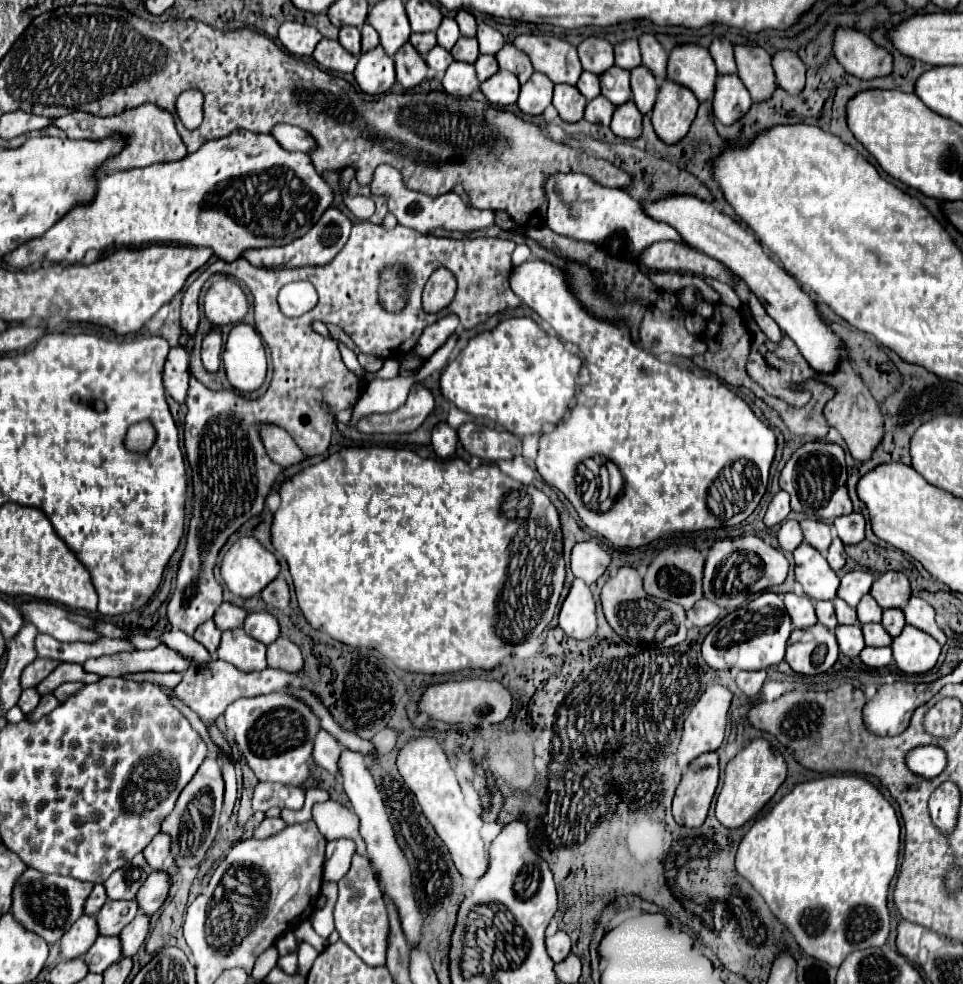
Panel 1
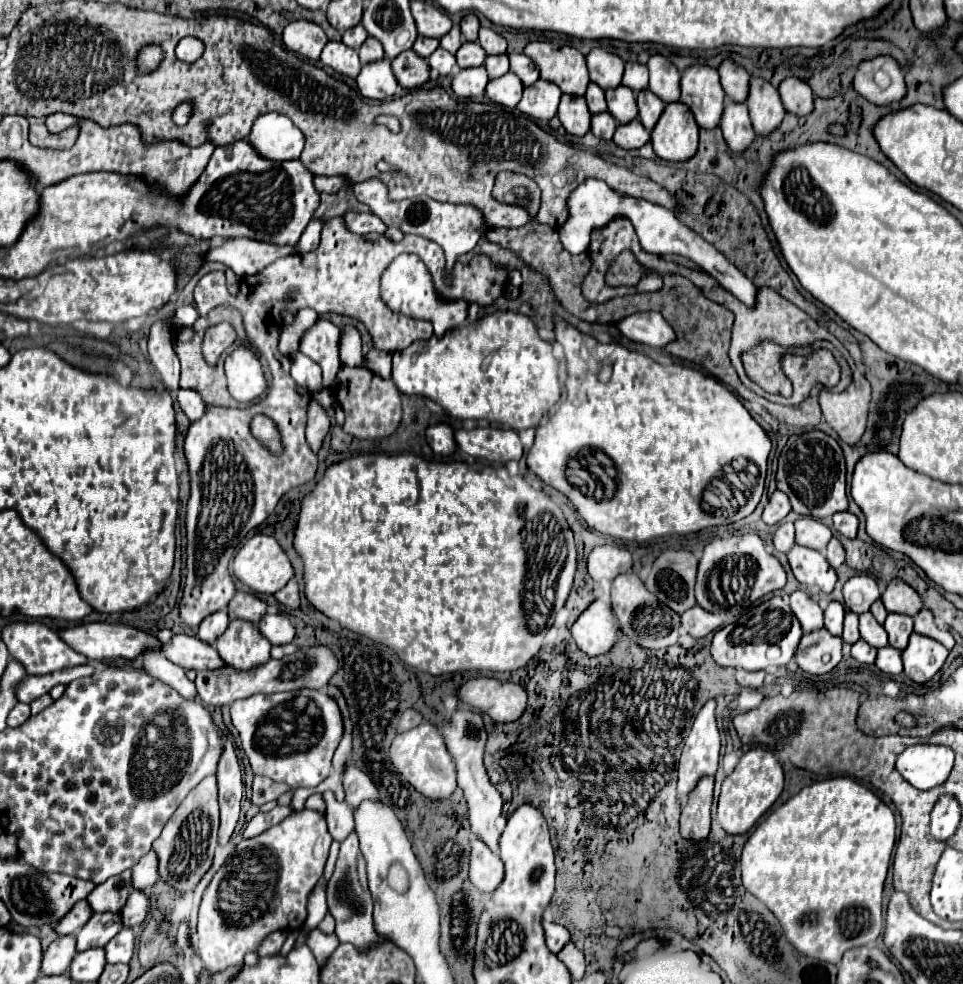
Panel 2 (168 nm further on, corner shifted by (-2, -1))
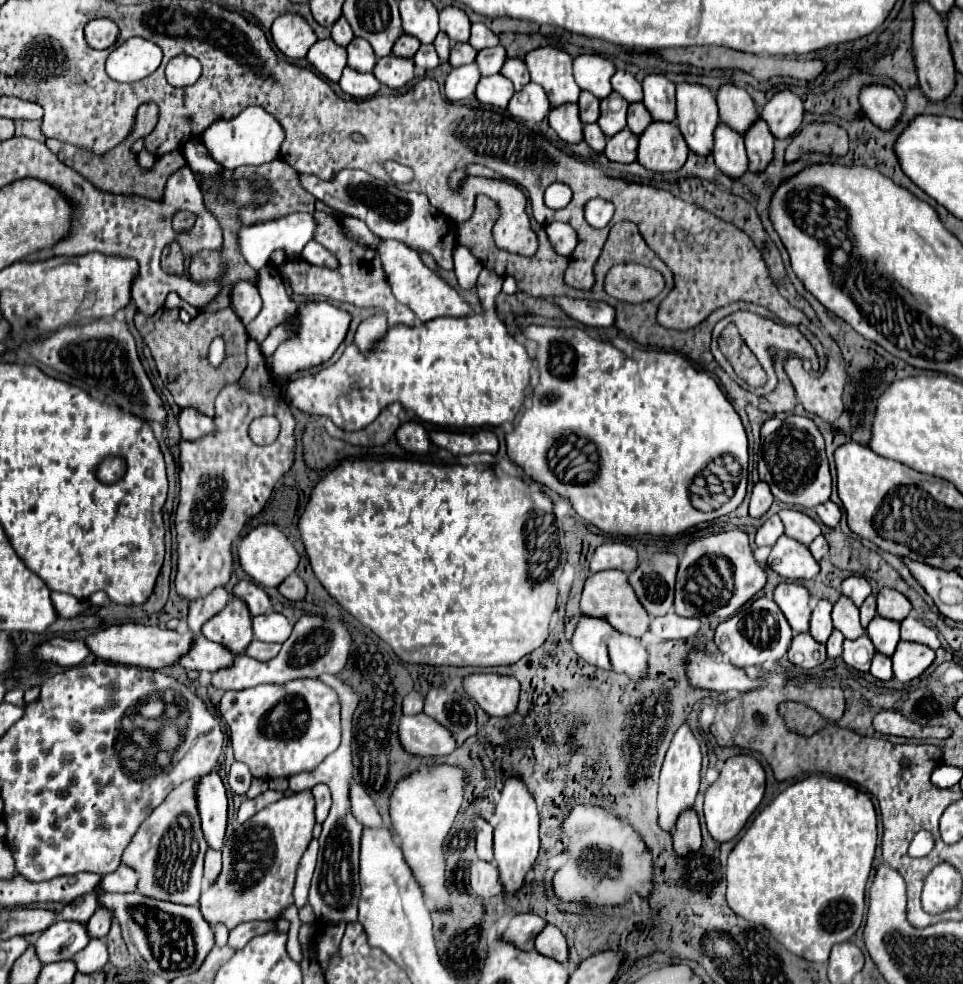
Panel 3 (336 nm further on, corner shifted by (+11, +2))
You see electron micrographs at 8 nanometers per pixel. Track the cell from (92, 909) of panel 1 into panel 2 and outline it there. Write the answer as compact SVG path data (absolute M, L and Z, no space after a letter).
M86 900L74 904L74 908L54 924L54 932L58 936L68 936L68 934L76 934L78 928L82 928L82 924L86 924L86 920L92 916L90 908L86 908Z

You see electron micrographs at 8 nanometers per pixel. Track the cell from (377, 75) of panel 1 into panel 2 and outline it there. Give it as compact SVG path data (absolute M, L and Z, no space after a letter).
M388 58L378 60L374 64L364 64L356 78L356 84L360 94L372 100L386 100L400 92L400 86L392 74Z

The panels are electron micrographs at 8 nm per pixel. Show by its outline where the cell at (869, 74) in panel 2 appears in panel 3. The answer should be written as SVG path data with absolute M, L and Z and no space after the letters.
M883 83L863 85L859 103L863 113L881 129L891 129L903 111L903 101L899 99L899 95Z

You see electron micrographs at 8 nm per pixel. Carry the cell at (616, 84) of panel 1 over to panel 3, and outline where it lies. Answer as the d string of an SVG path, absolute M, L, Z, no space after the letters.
M611 91L609 97L601 99L601 117L599 117L597 123L599 123L601 131L603 131L607 137L619 133L619 131L627 125L627 123L625 123L627 105L629 105L629 103L627 103L619 93L615 93L615 91Z

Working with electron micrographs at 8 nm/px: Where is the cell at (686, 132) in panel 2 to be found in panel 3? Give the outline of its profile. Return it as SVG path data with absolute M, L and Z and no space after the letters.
M653 121L639 135L637 161L657 173L669 173L683 167L689 147L675 123Z

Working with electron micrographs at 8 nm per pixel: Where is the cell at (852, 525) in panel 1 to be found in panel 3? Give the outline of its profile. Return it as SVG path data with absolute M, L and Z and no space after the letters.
M827 501L827 503L823 503L823 505L817 505L817 515L819 515L819 519L827 525L827 527L837 527L839 525L839 519L841 519L841 511L839 511L839 507L833 503L833 501Z

